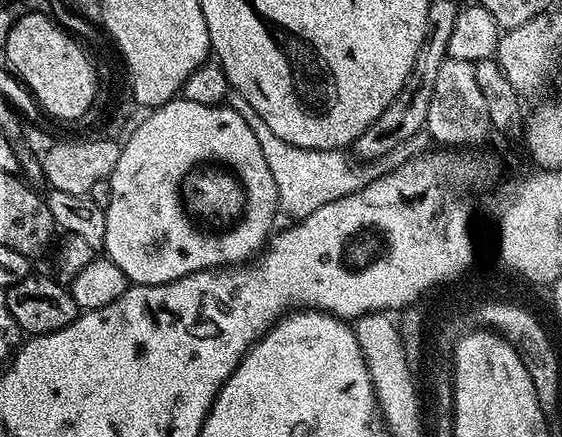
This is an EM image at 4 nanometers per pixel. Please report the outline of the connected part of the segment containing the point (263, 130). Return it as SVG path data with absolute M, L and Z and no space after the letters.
M229 90L226 105L250 125L254 137L258 137L258 146L266 156L266 167L274 177L274 185L278 189L278 207L281 212L292 215L293 220L304 219L314 209L326 205L330 201L338 201L338 197L353 195L362 189L372 179L376 178L378 171L372 165L365 165L360 161L353 161L343 150L319 151L318 149L302 149L298 145L290 145L290 141L282 141L282 137L270 130L270 125L254 113L250 101L242 97L242 93Z

